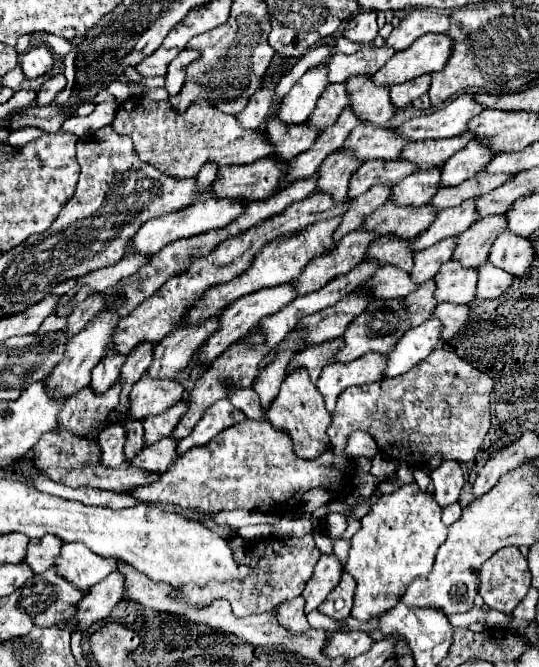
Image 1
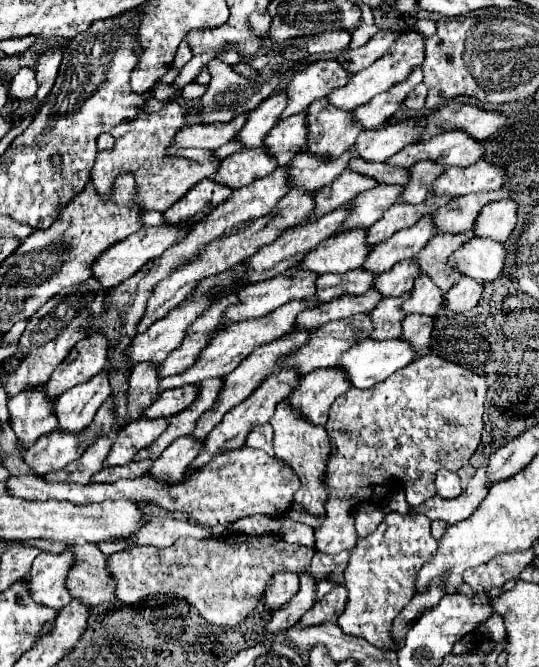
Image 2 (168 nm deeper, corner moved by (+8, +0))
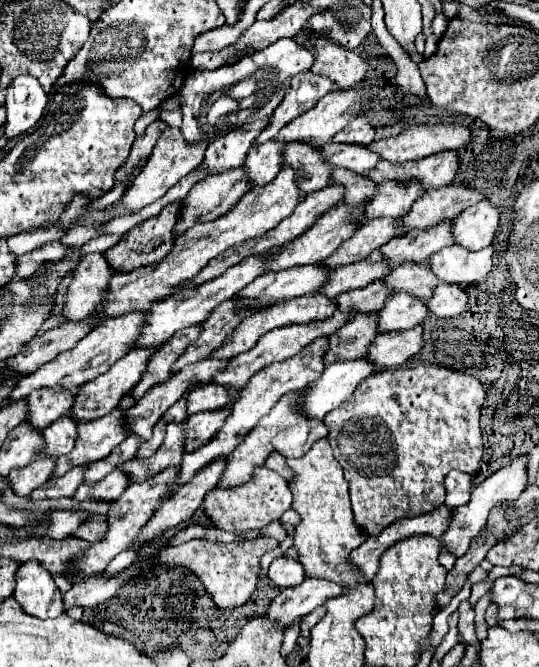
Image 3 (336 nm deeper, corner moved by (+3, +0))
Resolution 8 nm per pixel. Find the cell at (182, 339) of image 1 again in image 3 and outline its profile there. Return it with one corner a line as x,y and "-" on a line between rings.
123,396
121,404
111,414
93,422
77,422
77,446
65,458
57,458
51,478
63,476
69,468
89,466
109,456
111,450
127,438
127,430
123,428
123,414
133,404
135,400
131,396

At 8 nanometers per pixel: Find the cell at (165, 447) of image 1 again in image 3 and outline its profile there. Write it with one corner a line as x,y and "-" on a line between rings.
113,470
111,474
107,474
101,482
95,482
93,486
89,486
89,494
87,496
79,496
79,492
75,492
75,498
79,502
83,500
99,500
99,502
115,502
123,490
129,486
129,478
121,472
121,470

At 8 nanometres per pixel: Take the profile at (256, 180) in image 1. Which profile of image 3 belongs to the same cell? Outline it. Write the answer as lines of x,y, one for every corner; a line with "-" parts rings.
173,202
173,204
167,204
159,212
159,216
133,226
127,234
121,236
121,240
113,248
105,252
105,260
109,262
109,266
113,266
113,270
117,272
129,272
139,266
149,266
165,258
165,254
169,254
169,250
173,248
173,240
175,240
173,226
177,222
177,214
179,214
179,202

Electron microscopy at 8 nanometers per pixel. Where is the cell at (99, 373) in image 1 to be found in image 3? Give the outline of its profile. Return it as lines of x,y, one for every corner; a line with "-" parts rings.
63,416
57,422
49,424
43,430
43,456
49,456
51,460
57,460
59,456
65,456
73,450
75,438
77,438
77,422
71,416

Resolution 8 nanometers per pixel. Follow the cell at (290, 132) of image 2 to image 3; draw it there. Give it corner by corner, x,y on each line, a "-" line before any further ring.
265,142
263,146
251,146
245,158
245,172
249,174
249,182
251,188
259,188
269,184
277,174
279,174
279,166
281,166
281,150
285,148
285,144
281,142

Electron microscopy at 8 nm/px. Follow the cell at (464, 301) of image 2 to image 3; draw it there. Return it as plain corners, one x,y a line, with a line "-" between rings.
439,282
427,300
427,310
437,318
453,318
467,310
467,292
459,286

